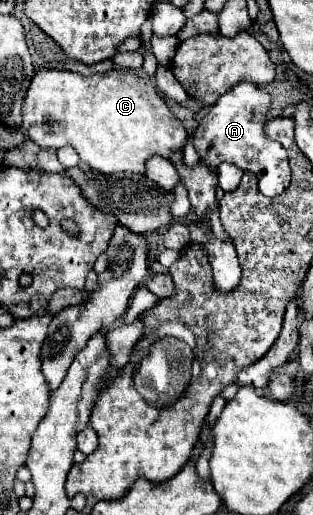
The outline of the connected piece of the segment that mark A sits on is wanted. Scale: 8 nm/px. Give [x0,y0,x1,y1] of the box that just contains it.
[191,83,291,197]

